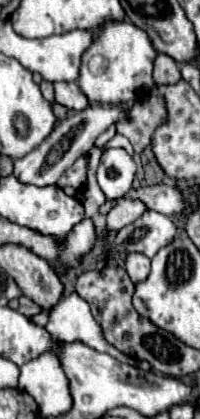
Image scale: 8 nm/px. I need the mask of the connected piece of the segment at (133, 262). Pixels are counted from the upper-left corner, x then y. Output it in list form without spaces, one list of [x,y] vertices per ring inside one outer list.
[[[128,253],[126,257],[126,271],[134,283],[140,283],[150,273],[150,259],[142,253]]]

